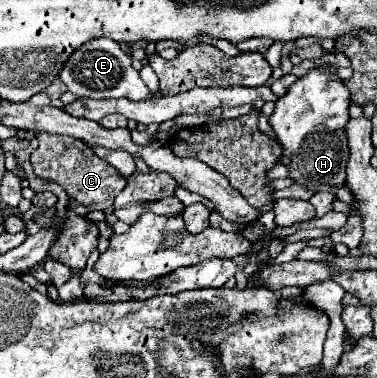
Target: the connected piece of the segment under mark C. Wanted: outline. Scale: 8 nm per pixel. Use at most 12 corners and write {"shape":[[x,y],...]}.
{"shape":[[39,133],[35,175],[103,211],[125,177],[83,141]]}

